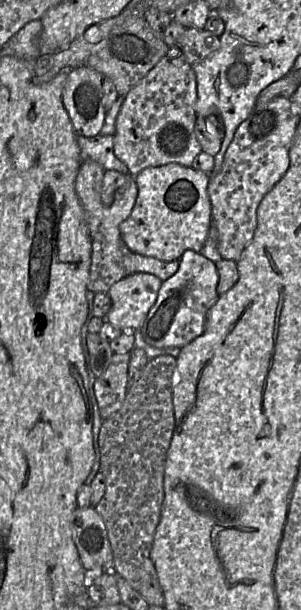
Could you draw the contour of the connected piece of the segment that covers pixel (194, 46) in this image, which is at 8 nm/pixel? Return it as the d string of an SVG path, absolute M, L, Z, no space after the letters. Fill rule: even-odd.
M187 28L177 47L192 66L217 51L220 47L220 38L204 29Z

